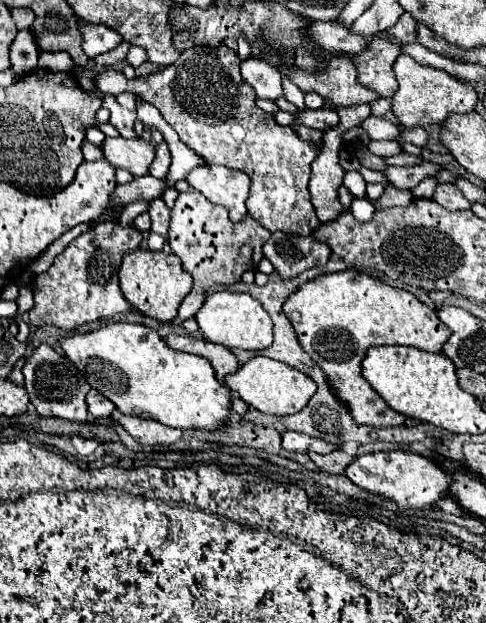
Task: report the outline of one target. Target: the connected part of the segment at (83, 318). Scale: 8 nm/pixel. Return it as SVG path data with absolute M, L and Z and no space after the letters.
M98 223L92 231L76 237L60 255L54 257L48 271L36 275L32 285L34 307L30 309L30 323L34 327L54 325L62 331L72 331L84 323L134 311L118 285L118 269L122 255L138 249L140 239L142 235L134 225L122 227L118 223Z

